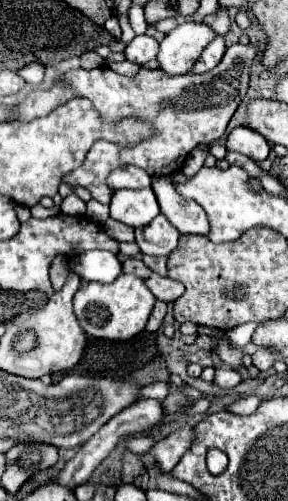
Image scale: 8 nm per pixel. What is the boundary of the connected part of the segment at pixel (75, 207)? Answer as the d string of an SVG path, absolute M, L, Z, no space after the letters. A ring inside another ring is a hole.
M70 194L70 196L66 196L66 198L62 200L60 210L62 210L64 214L68 214L68 216L84 216L84 212L86 212L86 204L84 204L78 196Z

